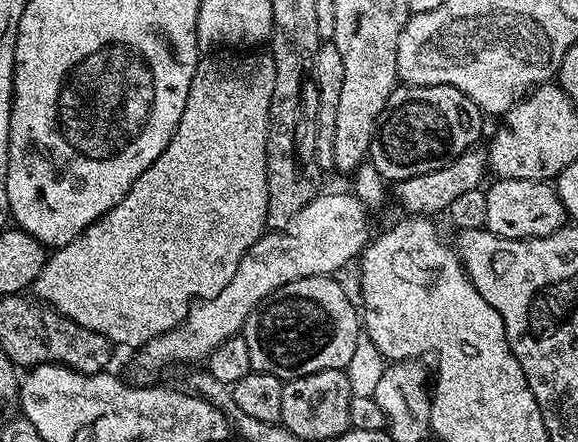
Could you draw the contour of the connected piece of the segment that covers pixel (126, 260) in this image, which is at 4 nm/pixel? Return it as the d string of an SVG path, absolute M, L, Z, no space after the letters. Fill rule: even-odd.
M269 52L246 53L241 55L206 55L199 60L196 71L192 75L192 87L188 91L188 103L184 103L184 115L180 115L178 130L172 135L168 147L132 183L128 195L116 203L100 219L96 219L83 233L76 235L72 243L55 248L47 256L40 275L34 280L32 293L39 302L55 309L60 315L72 319L72 323L80 323L80 327L88 327L88 331L96 331L104 335L115 346L127 345L130 351L137 350L139 345L148 343L168 331L172 331L190 314L192 306L199 299L215 297L228 287L228 279L236 275L236 267L240 267L240 259L267 232L266 216L268 215L268 171L266 170L266 127L270 124L270 100L276 83L276 67L274 58Z

